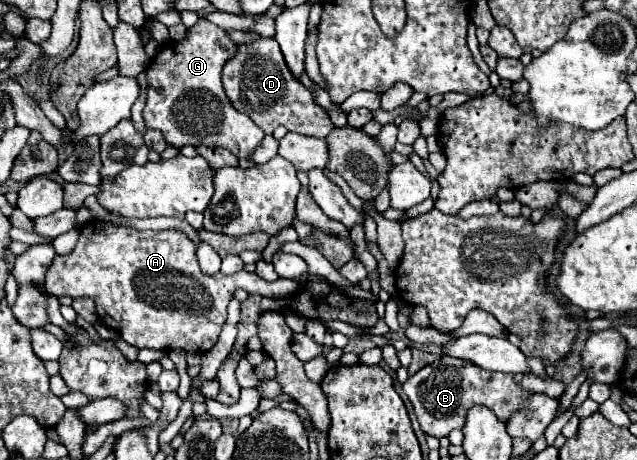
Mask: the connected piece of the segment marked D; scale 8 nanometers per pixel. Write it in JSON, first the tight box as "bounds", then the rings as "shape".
{"bounds":[222,38,334,138],"shape":[[[262,38],[252,44],[242,44],[236,58],[232,58],[222,72],[224,90],[238,112],[248,114],[266,134],[272,134],[278,126],[286,126],[288,132],[326,138],[334,128],[328,112],[320,108],[310,90],[292,74],[274,38]]]}

